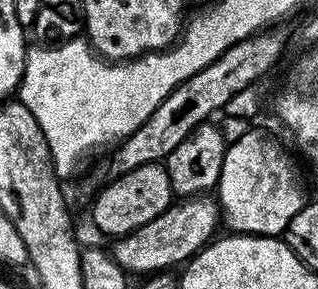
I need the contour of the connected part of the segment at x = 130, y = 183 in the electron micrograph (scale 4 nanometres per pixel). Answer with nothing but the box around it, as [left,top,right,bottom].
[94,163,172,238]

